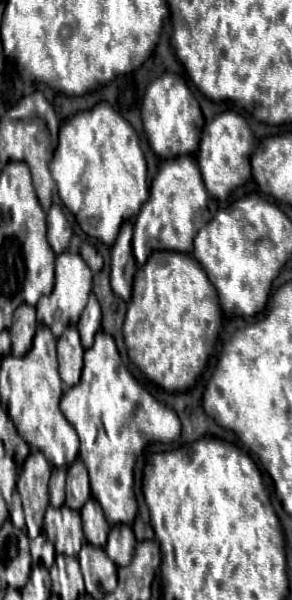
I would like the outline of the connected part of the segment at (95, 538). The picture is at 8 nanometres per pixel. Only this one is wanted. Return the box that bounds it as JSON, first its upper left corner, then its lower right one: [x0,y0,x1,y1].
[79,499,109,547]

